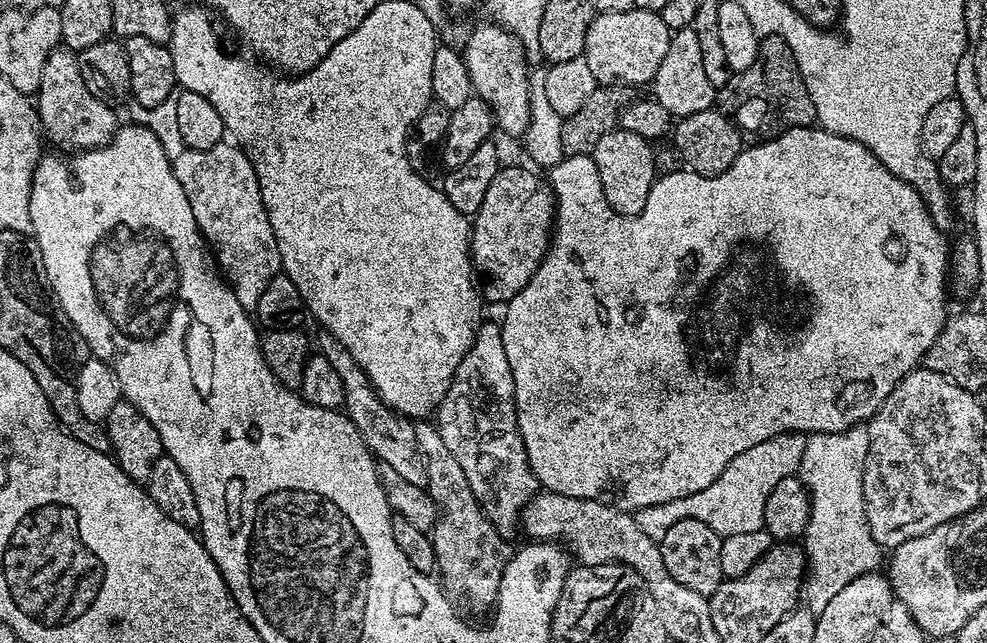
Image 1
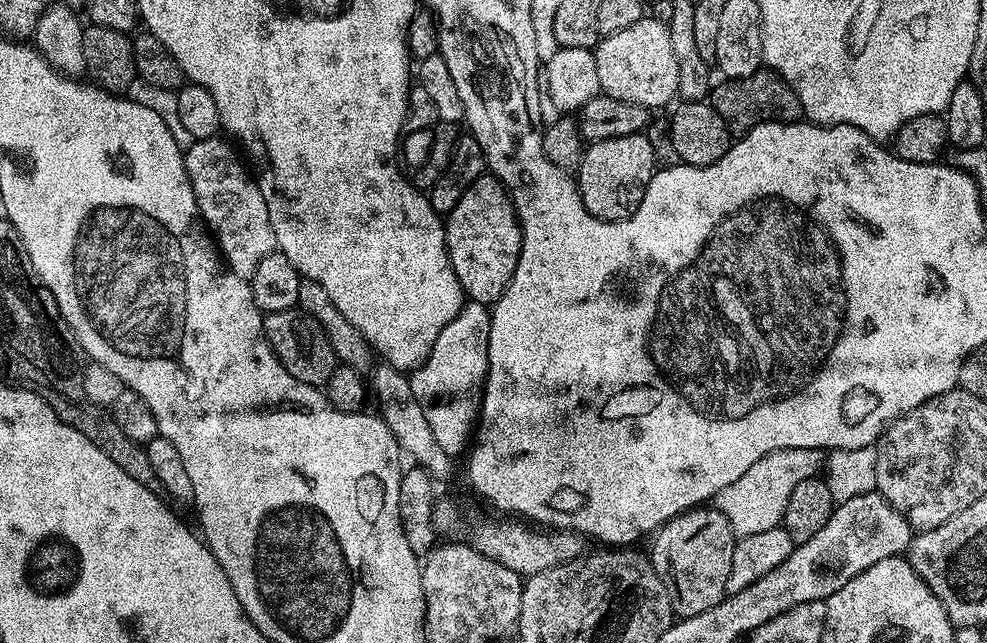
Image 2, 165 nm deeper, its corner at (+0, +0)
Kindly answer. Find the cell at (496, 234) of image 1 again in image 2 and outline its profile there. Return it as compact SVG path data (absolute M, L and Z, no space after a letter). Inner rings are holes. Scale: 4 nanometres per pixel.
M491 174L479 176L462 194L458 206L454 206L454 210L446 216L448 260L468 300L491 306L502 298L518 266L523 237L520 217L516 213L516 206L512 202L508 189L504 187L504 183Z

